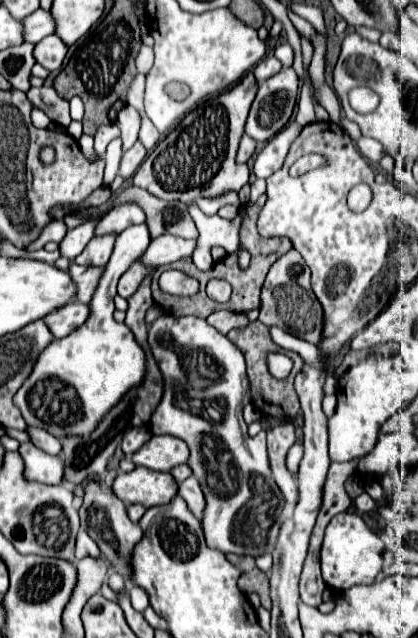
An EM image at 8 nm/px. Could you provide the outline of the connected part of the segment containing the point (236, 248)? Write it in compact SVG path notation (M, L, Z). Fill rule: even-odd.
M254 180L252 196L250 196L248 204L240 206L240 212L234 220L224 220L220 216L204 216L196 204L188 206L188 212L192 214L192 218L198 226L198 232L200 232L196 250L192 255L192 261L199 270L206 272L212 268L214 262L210 250L215 245L222 246L226 250L226 254L236 254L238 266L242 270L246 270L250 266L250 252L240 242L240 228L242 228L242 220L246 218L248 208L264 192L266 192L266 180Z

